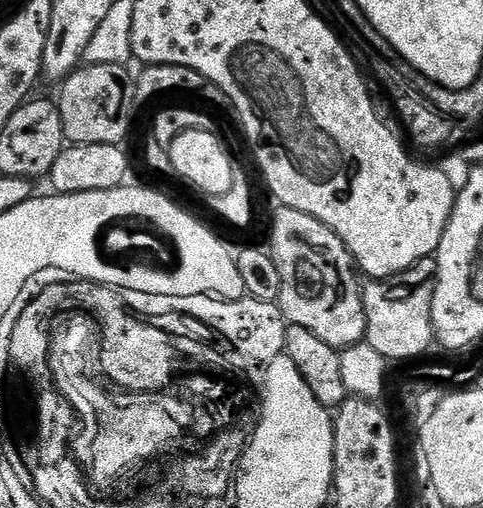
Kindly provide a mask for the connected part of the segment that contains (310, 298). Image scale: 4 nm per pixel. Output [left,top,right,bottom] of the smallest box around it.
[270,206,368,349]

